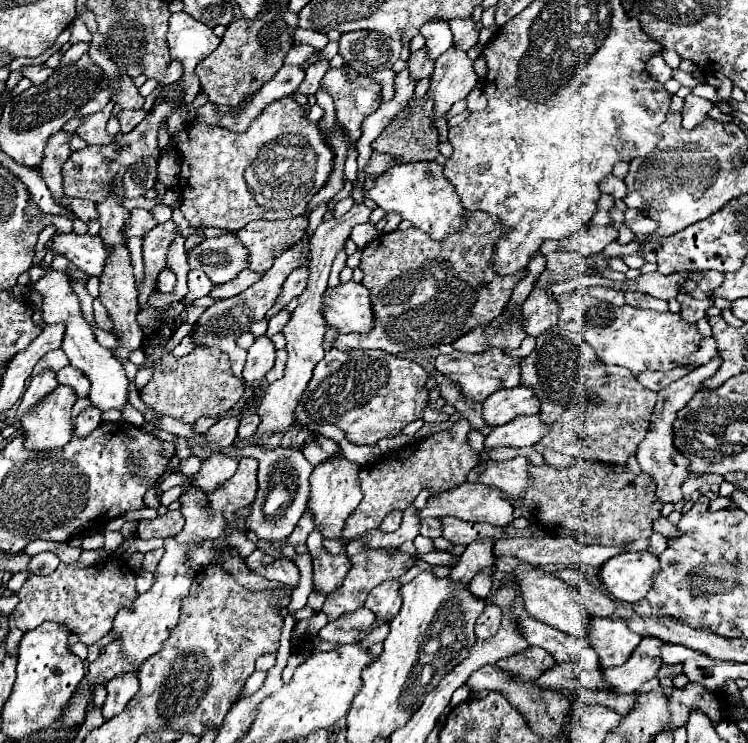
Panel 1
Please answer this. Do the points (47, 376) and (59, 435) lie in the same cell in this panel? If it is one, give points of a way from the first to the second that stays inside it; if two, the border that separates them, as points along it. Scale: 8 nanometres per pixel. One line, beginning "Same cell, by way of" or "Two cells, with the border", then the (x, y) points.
Two cells, with the border (18, 418), (22, 417), (30, 408), (33, 408), (37, 401), (43, 400), (48, 396), (59, 384)

